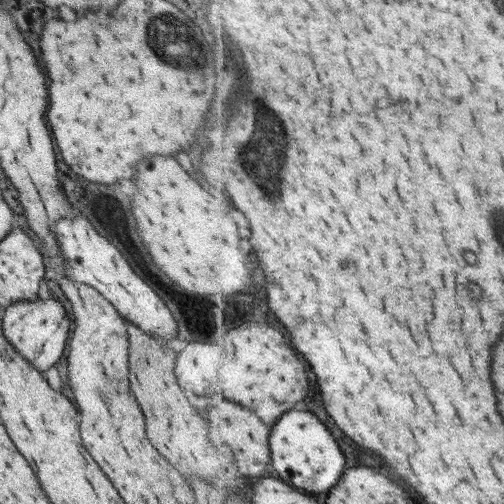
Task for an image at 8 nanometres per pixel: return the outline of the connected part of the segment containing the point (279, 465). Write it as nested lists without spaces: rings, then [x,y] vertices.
[[[292,410],[276,422],[272,432],[272,456],[280,478],[310,492],[330,492],[348,468],[346,454],[328,426],[316,414],[302,410]]]

